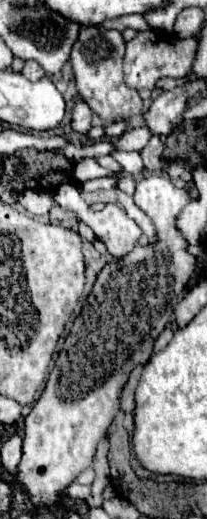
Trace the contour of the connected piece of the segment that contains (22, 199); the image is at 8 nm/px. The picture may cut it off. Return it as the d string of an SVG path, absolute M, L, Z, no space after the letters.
M29 189L29 191L23 191L23 193L19 195L19 203L21 203L31 215L45 215L45 213L49 213L49 209L51 209L51 205L53 205L53 199L47 197L45 193L41 193L41 191Z

